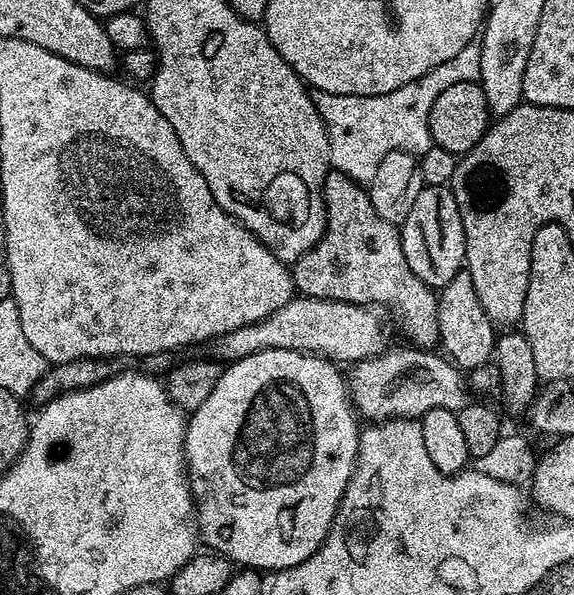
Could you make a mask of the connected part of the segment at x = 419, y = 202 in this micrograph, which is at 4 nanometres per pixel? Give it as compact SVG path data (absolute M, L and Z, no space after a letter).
M425 185L422 188L408 212L408 218L400 226L399 236L409 268L431 288L440 290L463 269L466 259L463 219L449 185Z

